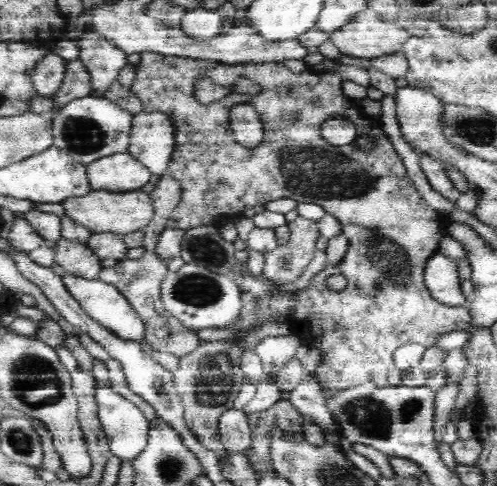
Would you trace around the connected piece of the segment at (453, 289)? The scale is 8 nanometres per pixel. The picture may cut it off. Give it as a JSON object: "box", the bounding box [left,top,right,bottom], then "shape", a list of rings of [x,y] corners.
{"box":[424,252,470,306],"shape":[[[437,252],[428,260],[424,272],[425,285],[438,302],[454,306],[470,305],[469,298],[462,294],[461,279],[454,259]]]}

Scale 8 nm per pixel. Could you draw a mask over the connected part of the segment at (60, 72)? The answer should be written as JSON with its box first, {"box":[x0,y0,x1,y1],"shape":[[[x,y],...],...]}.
{"box":[32,53,65,97],"shape":[[[49,53],[36,64],[36,69],[32,72],[36,94],[50,97],[60,90],[64,80],[65,64],[64,58],[54,53]]]}

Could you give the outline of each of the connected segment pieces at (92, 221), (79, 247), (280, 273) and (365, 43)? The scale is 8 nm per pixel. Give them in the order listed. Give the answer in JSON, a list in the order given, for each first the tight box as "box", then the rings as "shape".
[{"box":[63,190,154,234],"shape":[[[104,190],[91,191],[81,197],[70,197],[63,201],[64,210],[70,219],[91,230],[92,233],[128,234],[143,230],[154,217],[152,197],[136,190],[126,193],[112,193]]]},{"box":[51,237,103,280],"shape":[[[60,237],[51,245],[55,249],[56,263],[64,268],[66,274],[88,280],[98,279],[103,269],[101,258],[87,244]]]},{"box":[260,217,320,283],"shape":[[[299,217],[287,226],[290,231],[288,242],[260,255],[264,260],[263,275],[274,283],[297,280],[311,262],[317,249],[316,240],[320,237],[315,220]]]},{"box":[329,8,411,59],"shape":[[[368,8],[355,14],[352,20],[342,25],[338,30],[329,33],[329,39],[338,47],[341,55],[369,59],[386,57],[402,50],[410,37],[411,34],[400,26],[400,23],[384,22],[377,12]]]}]

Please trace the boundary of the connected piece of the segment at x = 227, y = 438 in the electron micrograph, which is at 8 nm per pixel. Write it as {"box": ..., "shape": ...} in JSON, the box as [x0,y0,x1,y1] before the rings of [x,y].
{"box":[219,409,251,457],"shape":[[[226,409],[219,416],[221,441],[228,451],[238,451],[247,457],[248,446],[251,445],[250,424],[248,415],[240,409]]]}

